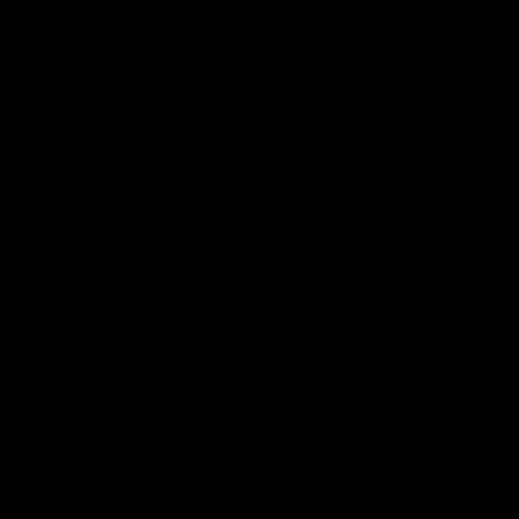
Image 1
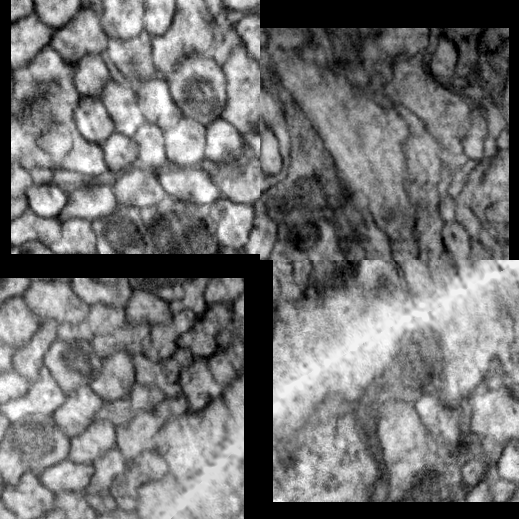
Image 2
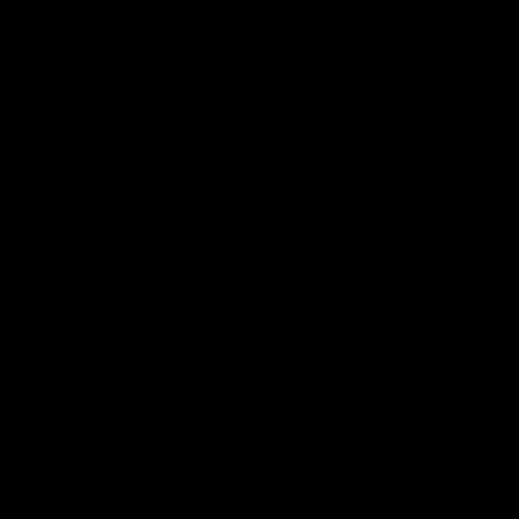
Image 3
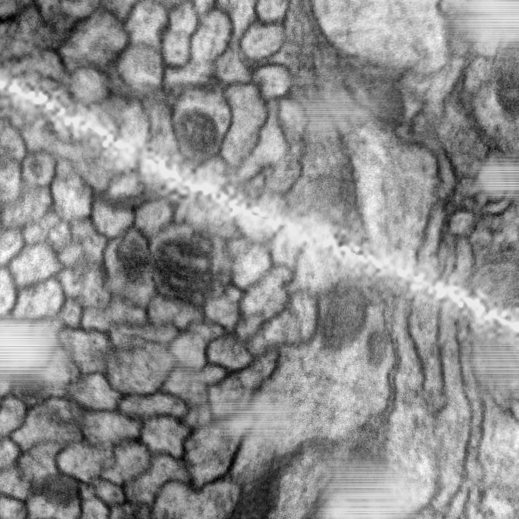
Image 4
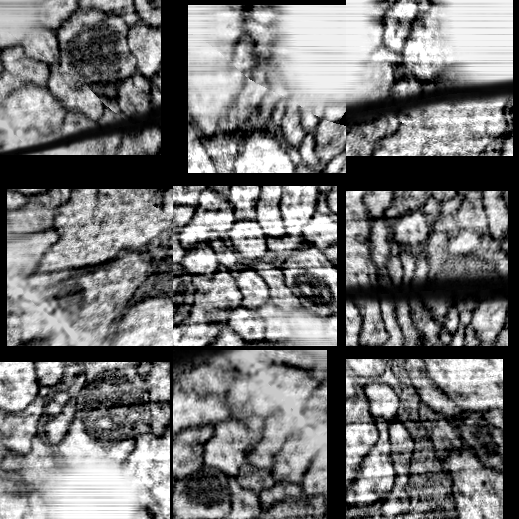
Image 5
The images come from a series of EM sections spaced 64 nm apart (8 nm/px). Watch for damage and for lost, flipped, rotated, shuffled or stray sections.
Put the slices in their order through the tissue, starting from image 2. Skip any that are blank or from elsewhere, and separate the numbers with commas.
2, 4, 5

